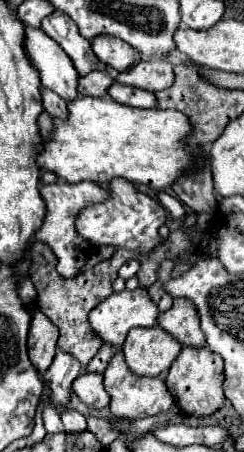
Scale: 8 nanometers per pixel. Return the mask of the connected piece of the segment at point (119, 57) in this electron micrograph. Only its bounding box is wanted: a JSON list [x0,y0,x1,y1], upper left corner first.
[93,35,139,73]

